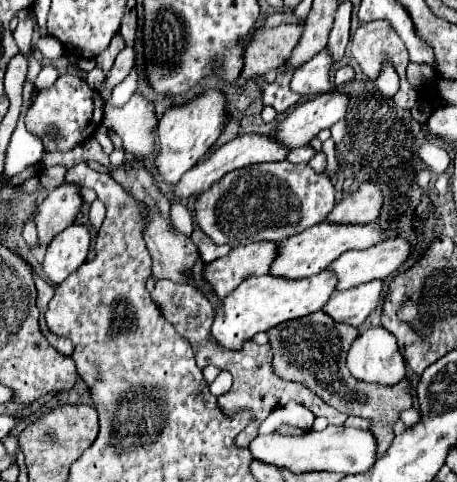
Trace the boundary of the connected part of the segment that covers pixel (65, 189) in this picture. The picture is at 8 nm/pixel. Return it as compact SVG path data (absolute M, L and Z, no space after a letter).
M62 182L40 202L34 216L40 244L50 244L56 234L76 220L76 214L82 208L80 190L82 188L74 182Z

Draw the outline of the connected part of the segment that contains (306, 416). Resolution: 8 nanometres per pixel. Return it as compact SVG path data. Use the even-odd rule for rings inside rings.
M288 402L286 406L270 412L270 416L260 424L258 434L274 432L280 424L290 424L290 426L298 426L302 430L310 430L312 422L314 422L314 414L306 406L302 406L298 402Z

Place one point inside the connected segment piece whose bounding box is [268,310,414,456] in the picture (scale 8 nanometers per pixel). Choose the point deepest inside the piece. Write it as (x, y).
(312, 350)

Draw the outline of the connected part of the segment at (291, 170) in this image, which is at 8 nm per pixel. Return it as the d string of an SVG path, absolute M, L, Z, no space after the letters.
M282 160L270 164L244 166L240 168L240 172L228 172L226 176L222 176L222 180L210 186L210 190L204 190L202 194L196 196L194 220L214 244L228 244L234 248L264 240L282 242L288 236L294 236L304 228L310 228L326 220L332 208L334 208L334 190L326 174L316 174L308 164L292 164L288 160Z

